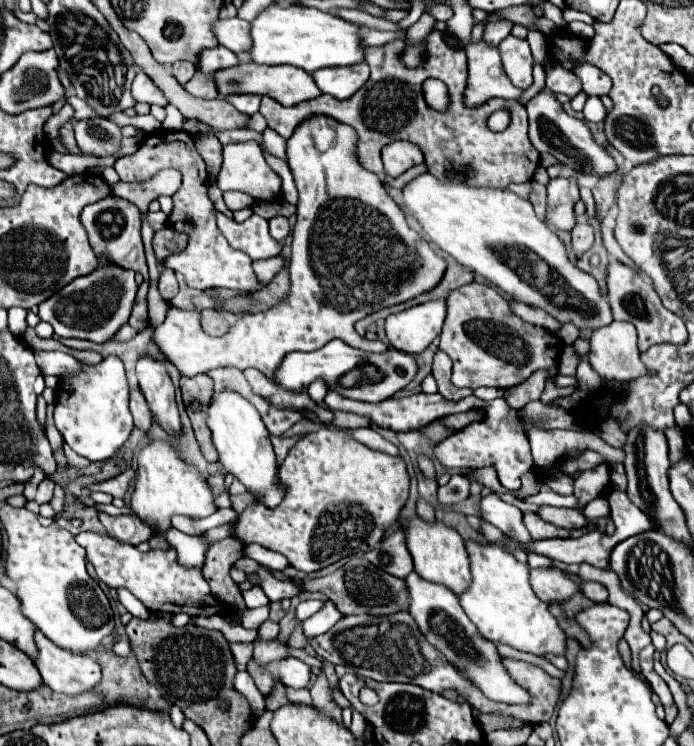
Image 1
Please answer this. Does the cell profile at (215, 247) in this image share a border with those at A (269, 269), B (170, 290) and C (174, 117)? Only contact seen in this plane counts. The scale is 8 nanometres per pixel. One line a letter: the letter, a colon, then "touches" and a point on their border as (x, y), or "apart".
A: touches (256, 274)
B: touches (170, 269)
C: touches (172, 130)

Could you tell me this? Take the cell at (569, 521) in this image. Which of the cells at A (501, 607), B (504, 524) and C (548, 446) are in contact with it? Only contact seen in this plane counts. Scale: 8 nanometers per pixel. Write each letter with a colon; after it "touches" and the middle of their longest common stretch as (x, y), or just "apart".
A: apart
B: apart
C: apart

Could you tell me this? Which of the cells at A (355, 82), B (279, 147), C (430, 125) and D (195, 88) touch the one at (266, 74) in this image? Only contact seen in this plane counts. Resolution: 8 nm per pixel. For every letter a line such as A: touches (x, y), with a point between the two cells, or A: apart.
A: touches (316, 83)
B: apart
C: touches (291, 105)
D: touches (216, 85)

